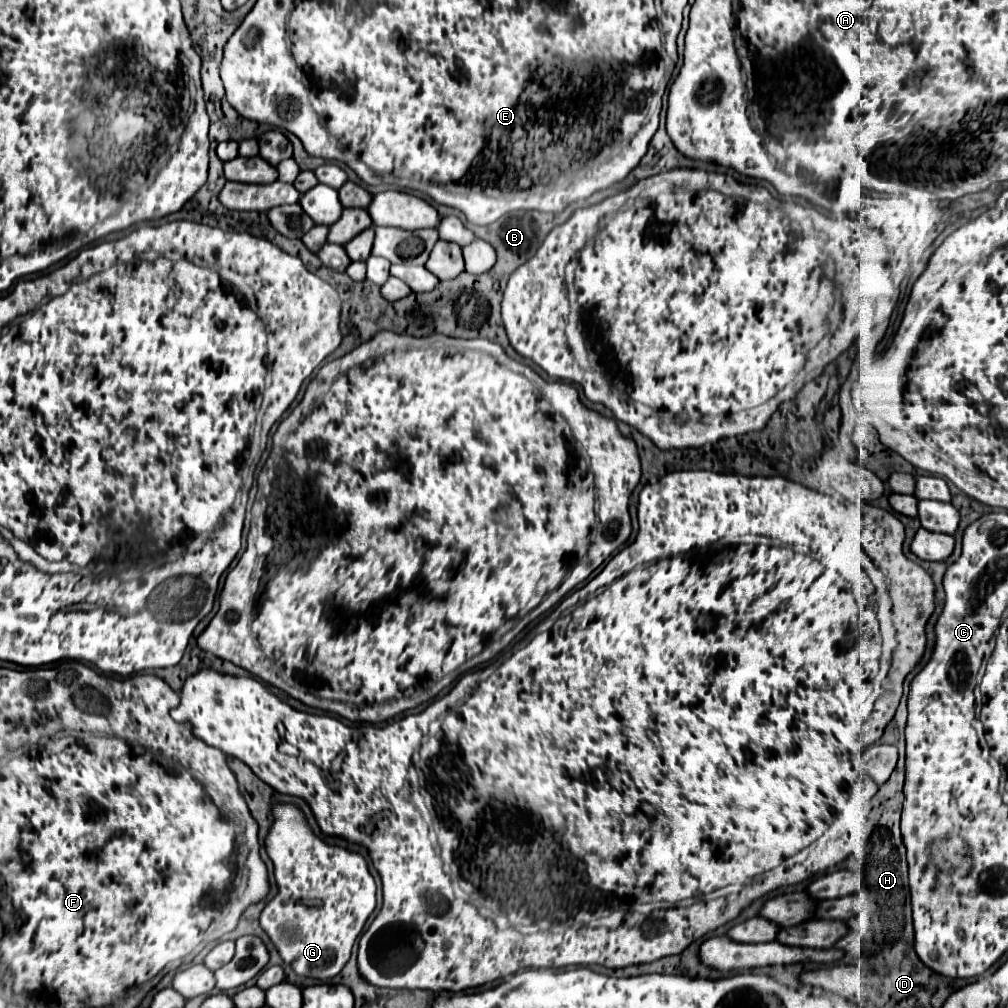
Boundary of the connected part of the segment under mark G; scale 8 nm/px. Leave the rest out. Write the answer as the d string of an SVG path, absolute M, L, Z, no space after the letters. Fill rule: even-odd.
M274 803L272 805L274 823L266 835L266 853L274 863L274 875L278 883L278 893L260 913L260 927L266 931L274 947L278 949L282 961L292 967L300 977L312 977L328 981L336 977L348 963L354 941L362 933L368 917L376 909L376 883L366 867L366 859L358 851L348 851L338 845L328 845L310 829L306 815L294 803Z

